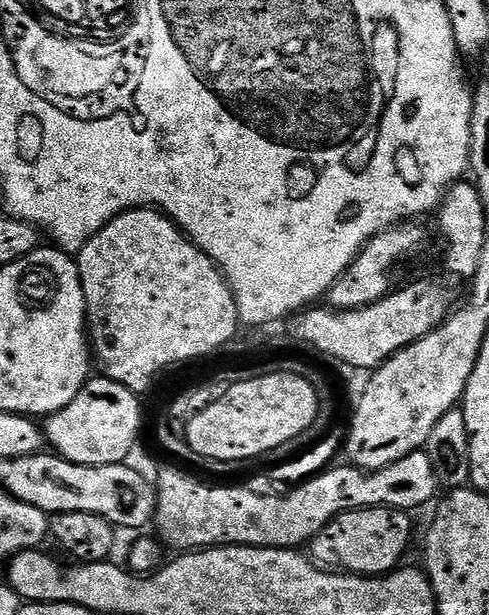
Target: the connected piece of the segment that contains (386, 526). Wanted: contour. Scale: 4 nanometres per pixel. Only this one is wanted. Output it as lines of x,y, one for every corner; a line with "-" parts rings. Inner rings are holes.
360,508
339,514
311,541
312,559
329,570
380,578
402,563
413,540
413,520
409,516
408,511
399,508

